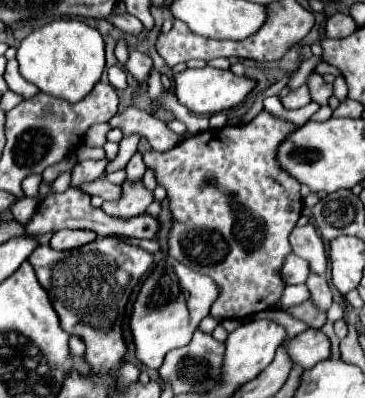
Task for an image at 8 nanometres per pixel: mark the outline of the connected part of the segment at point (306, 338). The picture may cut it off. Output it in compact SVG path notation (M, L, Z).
M308 329L296 337L288 337L282 347L290 355L292 363L302 369L312 369L316 363L330 357L330 341L318 329Z

